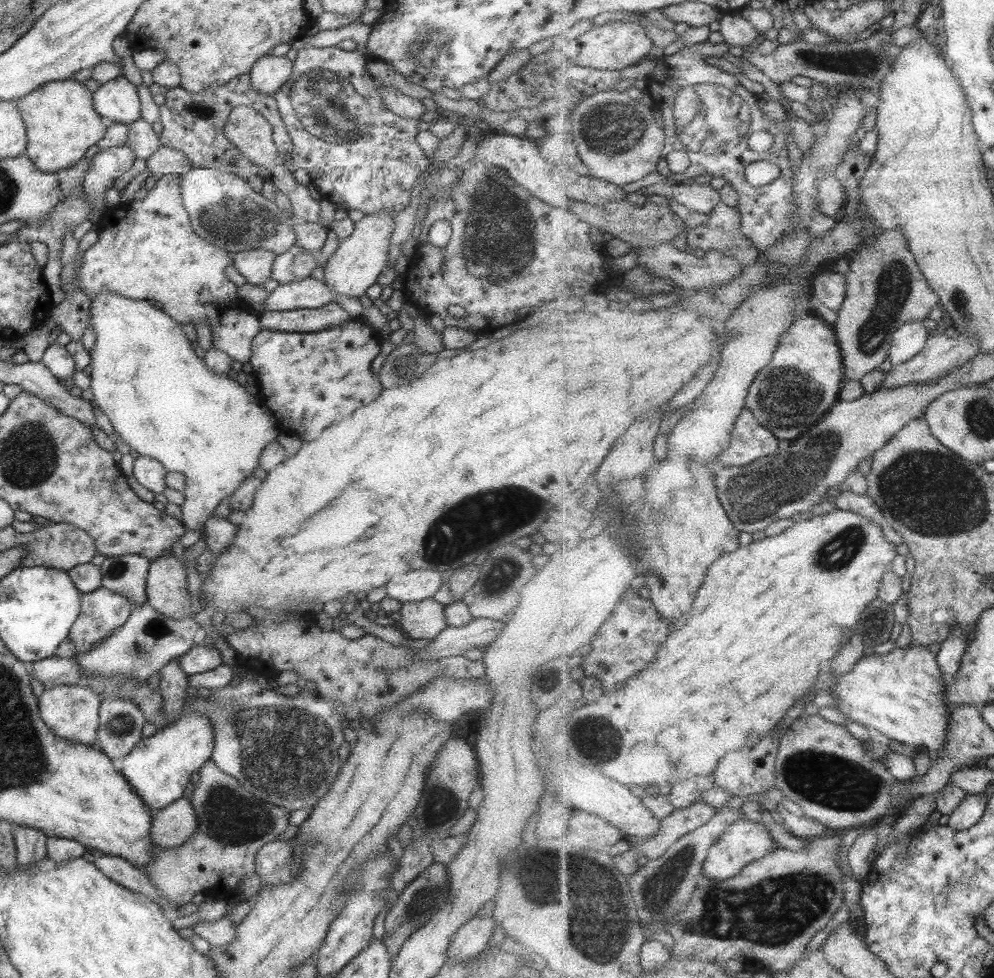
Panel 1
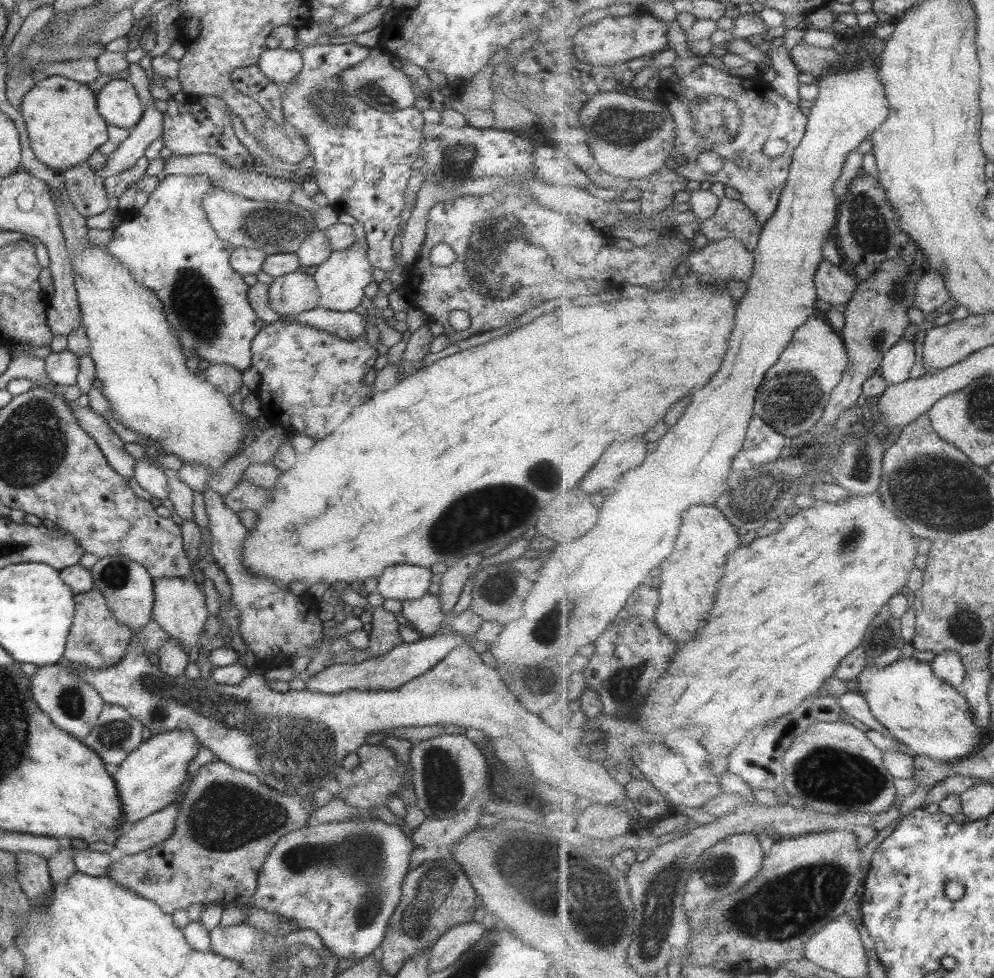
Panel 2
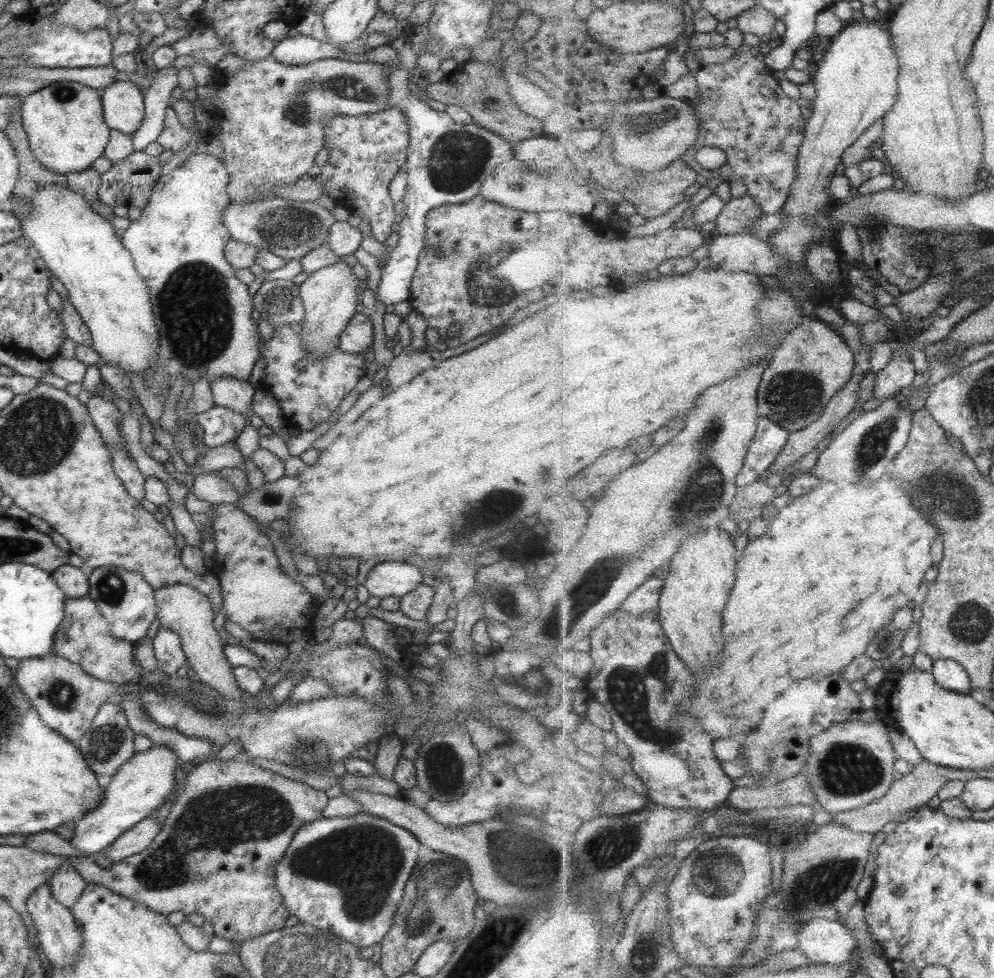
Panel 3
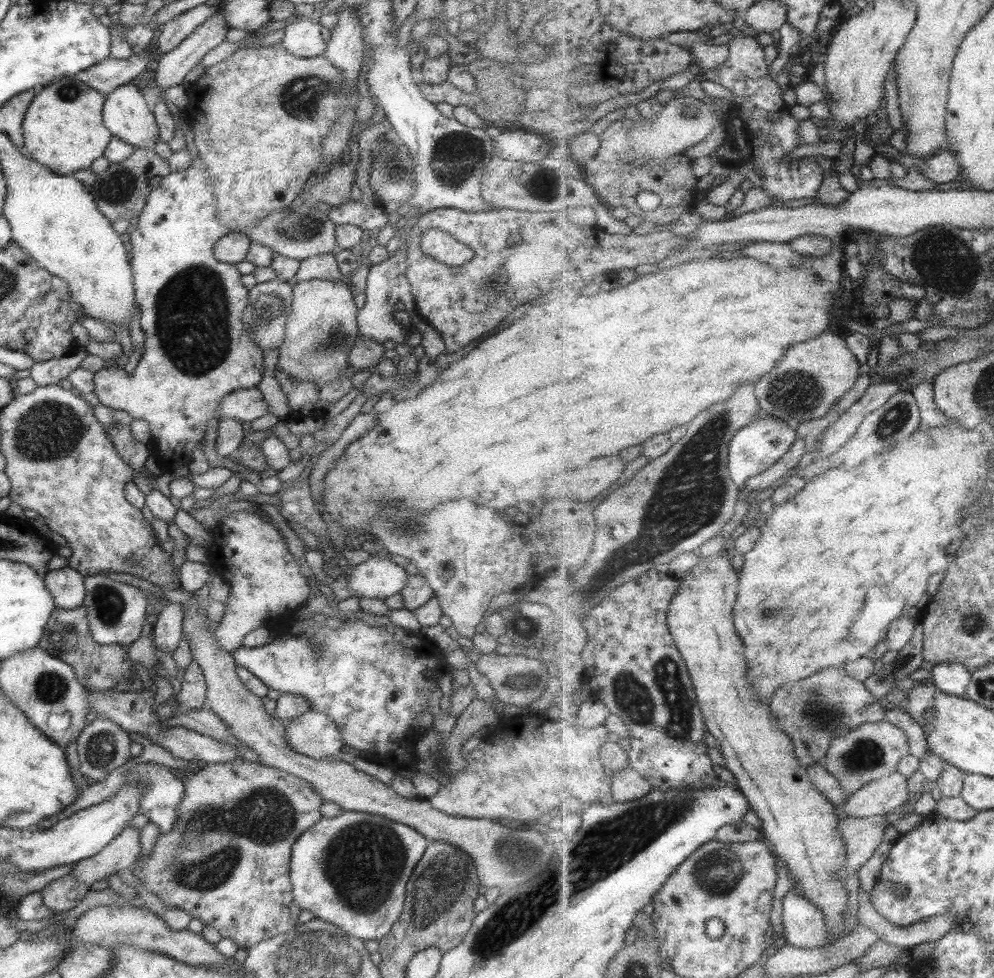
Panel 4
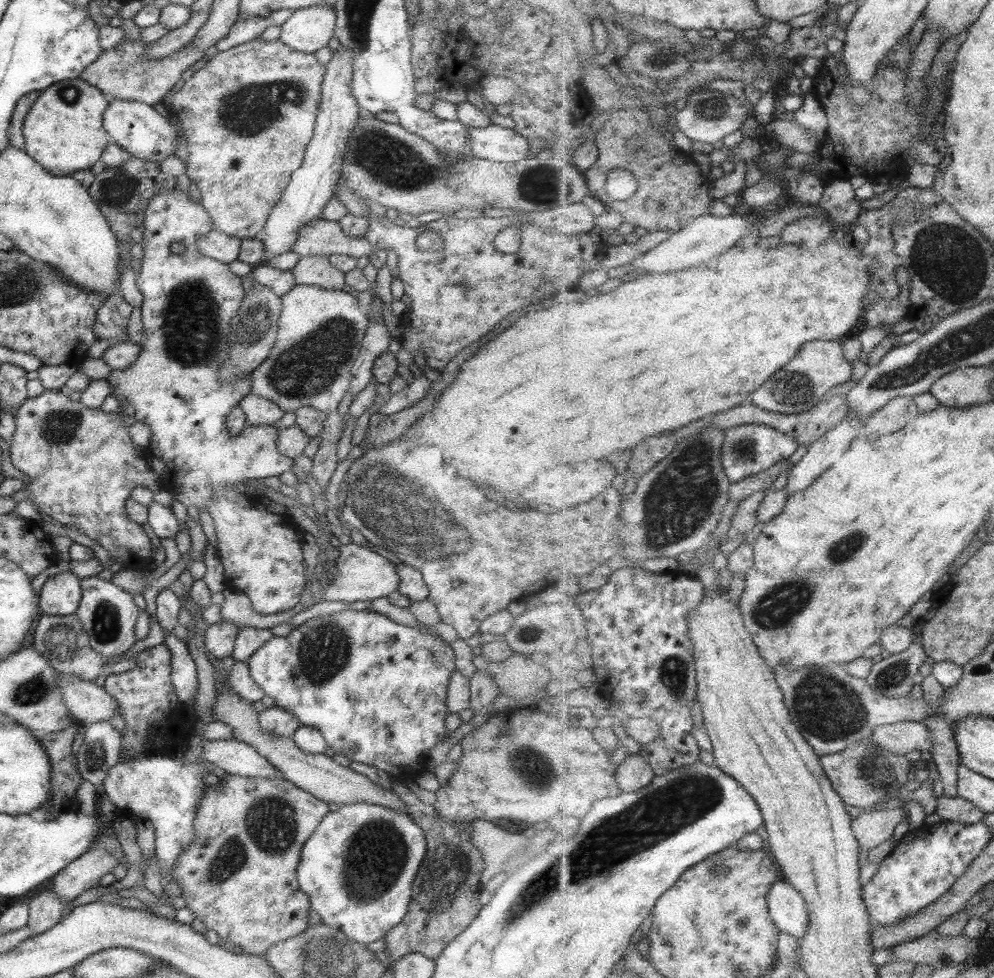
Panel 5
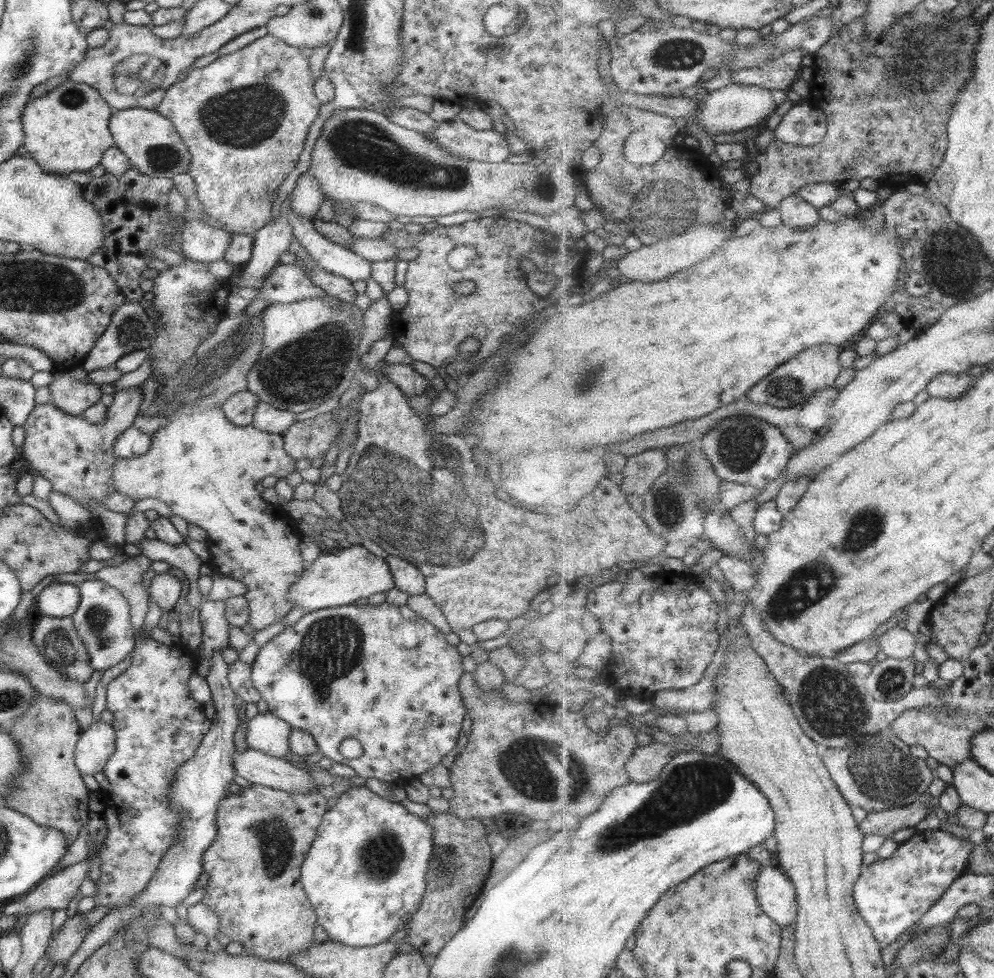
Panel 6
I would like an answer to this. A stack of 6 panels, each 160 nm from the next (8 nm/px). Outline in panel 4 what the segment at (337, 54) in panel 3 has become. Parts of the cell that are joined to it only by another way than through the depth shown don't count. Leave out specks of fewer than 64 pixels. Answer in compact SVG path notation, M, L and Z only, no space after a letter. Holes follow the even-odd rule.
M302 16L285 28L280 45L291 55L301 58L319 56L324 52L326 43L319 33L320 23L315 23L307 16Z

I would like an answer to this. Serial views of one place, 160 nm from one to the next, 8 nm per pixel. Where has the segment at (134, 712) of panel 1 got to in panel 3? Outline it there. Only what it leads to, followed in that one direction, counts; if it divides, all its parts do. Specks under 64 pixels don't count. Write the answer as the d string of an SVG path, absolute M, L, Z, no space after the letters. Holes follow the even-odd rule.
M104 702L91 721L89 728L72 743L84 756L83 760L89 765L89 770L95 776L113 777L119 765L125 764L133 751L134 732L129 728L127 719L119 705Z

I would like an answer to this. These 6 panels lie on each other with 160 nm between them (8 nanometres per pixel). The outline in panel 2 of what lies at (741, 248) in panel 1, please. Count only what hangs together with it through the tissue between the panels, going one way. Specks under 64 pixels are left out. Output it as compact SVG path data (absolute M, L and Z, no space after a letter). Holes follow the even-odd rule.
M726 197L717 212L705 222L705 228L701 225L701 232L705 232L711 242L737 238L751 251L757 248L763 230L764 225L743 200Z

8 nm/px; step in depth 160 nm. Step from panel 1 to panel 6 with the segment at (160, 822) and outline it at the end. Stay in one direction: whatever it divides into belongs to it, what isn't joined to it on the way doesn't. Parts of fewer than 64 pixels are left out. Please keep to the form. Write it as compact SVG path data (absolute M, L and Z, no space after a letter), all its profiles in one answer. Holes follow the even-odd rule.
M87 859L72 864L58 873L50 874L25 894L22 900L11 902L3 906L2 920L4 914L24 918L38 910L61 910L66 908L69 901L78 895L79 884L87 878L89 861Z

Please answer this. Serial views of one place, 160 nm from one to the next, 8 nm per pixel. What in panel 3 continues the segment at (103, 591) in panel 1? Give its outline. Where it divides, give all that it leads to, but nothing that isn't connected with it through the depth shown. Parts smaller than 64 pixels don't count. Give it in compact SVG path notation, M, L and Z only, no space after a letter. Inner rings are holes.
M89 597L66 598L63 620L53 637L52 652L73 664L78 664L85 674L99 680L125 687L137 684L141 669L139 665L134 664L134 645L114 637L108 627L109 624Z

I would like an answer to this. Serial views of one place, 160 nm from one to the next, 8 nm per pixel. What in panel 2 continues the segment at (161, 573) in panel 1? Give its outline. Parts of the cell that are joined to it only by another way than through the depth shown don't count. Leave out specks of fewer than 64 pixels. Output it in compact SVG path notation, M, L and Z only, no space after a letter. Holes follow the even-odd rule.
M161 577L152 578L152 619L173 639L179 640L183 648L190 649L197 642L203 644L202 630L205 619L209 616L209 612L205 609L205 599L199 582L179 577Z

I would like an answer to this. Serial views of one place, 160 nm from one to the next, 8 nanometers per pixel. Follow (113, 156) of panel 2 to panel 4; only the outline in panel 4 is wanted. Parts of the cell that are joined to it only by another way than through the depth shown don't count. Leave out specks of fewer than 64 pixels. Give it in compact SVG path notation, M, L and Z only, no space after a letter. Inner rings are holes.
M214 13L173 50L157 57L153 63L157 88L164 92L173 85L181 84L183 76L200 62L202 56L224 40L228 30L224 23L222 13Z

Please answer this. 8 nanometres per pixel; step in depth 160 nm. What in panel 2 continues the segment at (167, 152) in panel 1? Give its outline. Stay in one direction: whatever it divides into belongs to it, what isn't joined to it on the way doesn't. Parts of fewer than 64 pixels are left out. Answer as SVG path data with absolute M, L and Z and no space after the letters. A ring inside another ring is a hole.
M198 154L189 156L171 155L163 160L162 170L156 175L157 180L161 181L169 175L189 175L189 174L204 174L215 187L226 188L229 192L238 194L249 200L270 201L274 205L287 203L293 189L303 189L310 197L318 193L317 185L313 178L305 179L297 183L297 181L281 181L274 177L271 173L265 173L263 170L245 171L235 170L228 164L225 164L220 158L210 154Z

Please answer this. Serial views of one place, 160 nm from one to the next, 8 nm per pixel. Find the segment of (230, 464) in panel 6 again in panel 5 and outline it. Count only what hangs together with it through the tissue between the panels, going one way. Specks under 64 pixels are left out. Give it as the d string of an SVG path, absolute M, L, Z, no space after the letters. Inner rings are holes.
M174 184L173 188L161 191L159 194L154 194L145 207L142 226L142 241L140 246L142 248L142 259L140 260L139 273L136 274L135 286L141 295L143 296L143 302L141 303L141 323L143 326L143 336L145 339L141 342L141 350L137 359L125 370L113 370L110 369L109 374L104 378L111 386L110 395L114 396L116 400L125 400L127 406L133 408L133 418L137 423L143 423L149 427L151 436L148 446L145 449L144 457L149 461L148 467L155 475L158 476L158 482L163 486L165 490L179 490L179 494L176 495L177 501L181 501L183 506L196 506L197 509L201 506L207 506L207 510L214 522L214 531L216 534L216 551L219 557L219 563L223 568L223 576L225 576L225 582L229 582L233 588L241 590L241 594L248 596L252 609L257 614L275 614L275 612L281 612L282 610L289 610L299 602L301 598L301 592L303 592L305 582L309 581L309 578L305 575L306 564L301 557L302 536L294 528L292 528L292 521L287 514L278 515L277 512L269 511L269 508L265 507L265 504L259 501L258 497L250 496L236 491L223 490L224 487L229 484L242 483L249 478L265 478L267 476L276 476L285 471L290 470L290 466L293 464L292 459L283 456L276 447L277 431L274 426L261 425L249 427L245 426L241 433L237 436L229 436L224 421L228 412L235 407L238 402L250 392L250 375L247 373L233 379L231 381L225 381L222 383L218 381L218 376L211 370L217 369L221 365L221 361L225 361L225 354L227 350L227 340L229 336L229 321L235 317L237 310L244 298L244 291L241 286L241 278L237 274L231 272L226 264L219 263L208 256L203 256L196 248L196 242L198 238L201 238L205 233L211 231L214 228L213 221L210 219L209 214L203 208L201 203L194 202L185 191L180 190L179 187Z

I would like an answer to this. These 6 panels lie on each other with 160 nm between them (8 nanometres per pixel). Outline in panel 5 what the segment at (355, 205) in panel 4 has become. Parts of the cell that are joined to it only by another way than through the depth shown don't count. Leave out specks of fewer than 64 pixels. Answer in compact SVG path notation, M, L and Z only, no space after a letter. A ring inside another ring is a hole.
M511 212L505 216L491 217L487 214L475 218L459 219L452 217L452 214L445 214L443 217L426 221L417 228L406 229L404 226L394 227L391 221L385 216L375 217L375 214L367 214L368 223L365 232L362 234L365 240L374 248L388 251L393 249L397 255L395 266L396 276L403 283L404 297L408 298L407 308L403 312L401 320L401 336L399 337L407 352L421 351L425 355L426 365L431 369L441 372L451 361L457 352L460 352L471 342L479 340L485 336L493 326L505 318L509 312L537 304L543 298L565 298L578 295L578 287L581 278L589 271L597 270L603 266L603 261L607 258L609 244L602 241L598 234L577 233L561 234L552 233L542 229L532 222L524 223L524 212ZM511 225L524 225L524 233L520 243L520 249L513 254L505 254L494 249L495 235L505 227ZM422 231L435 231L443 239L444 246L440 250L419 250L414 241L416 236ZM493 276L529 276L525 278L525 286L515 286L513 282L517 278L493 278Z

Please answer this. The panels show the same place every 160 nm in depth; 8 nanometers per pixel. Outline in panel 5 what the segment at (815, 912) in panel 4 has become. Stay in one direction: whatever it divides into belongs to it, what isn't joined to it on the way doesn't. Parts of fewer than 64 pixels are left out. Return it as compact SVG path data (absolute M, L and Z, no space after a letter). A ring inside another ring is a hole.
M781 878L769 891L768 906L770 916L776 921L780 932L796 936L801 944L810 923L808 905L801 892Z

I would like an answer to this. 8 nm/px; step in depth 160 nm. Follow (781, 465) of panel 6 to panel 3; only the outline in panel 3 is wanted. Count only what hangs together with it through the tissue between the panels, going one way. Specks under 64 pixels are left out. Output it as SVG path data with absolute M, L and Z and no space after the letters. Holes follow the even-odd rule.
M761 417L756 436L745 457L744 467L736 476L737 486L744 487L761 479L761 474L776 463L791 433L775 421Z

